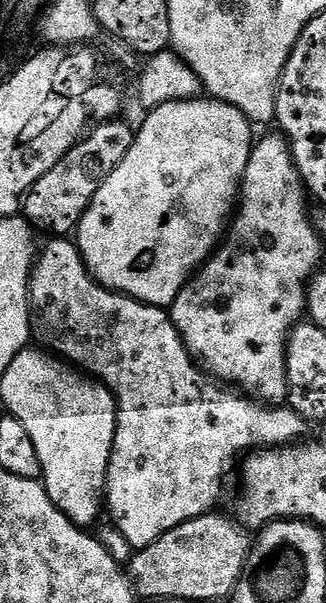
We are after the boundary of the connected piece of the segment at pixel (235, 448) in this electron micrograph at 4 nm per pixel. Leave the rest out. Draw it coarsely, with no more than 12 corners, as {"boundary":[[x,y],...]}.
{"boundary":[[77,244],[30,271],[39,346],[106,385],[108,517],[137,551],[307,422],[214,380]]}

